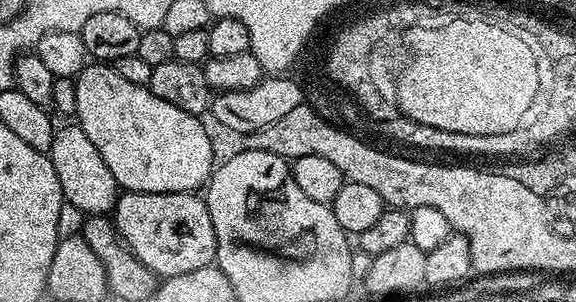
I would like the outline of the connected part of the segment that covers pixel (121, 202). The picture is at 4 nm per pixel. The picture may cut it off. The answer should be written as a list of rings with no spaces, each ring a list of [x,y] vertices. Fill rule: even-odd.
[[[128,190],[115,199],[113,221],[115,230],[133,256],[164,279],[197,272],[197,268],[205,268],[215,262],[213,220],[209,220],[209,208],[198,193],[162,194]]]

